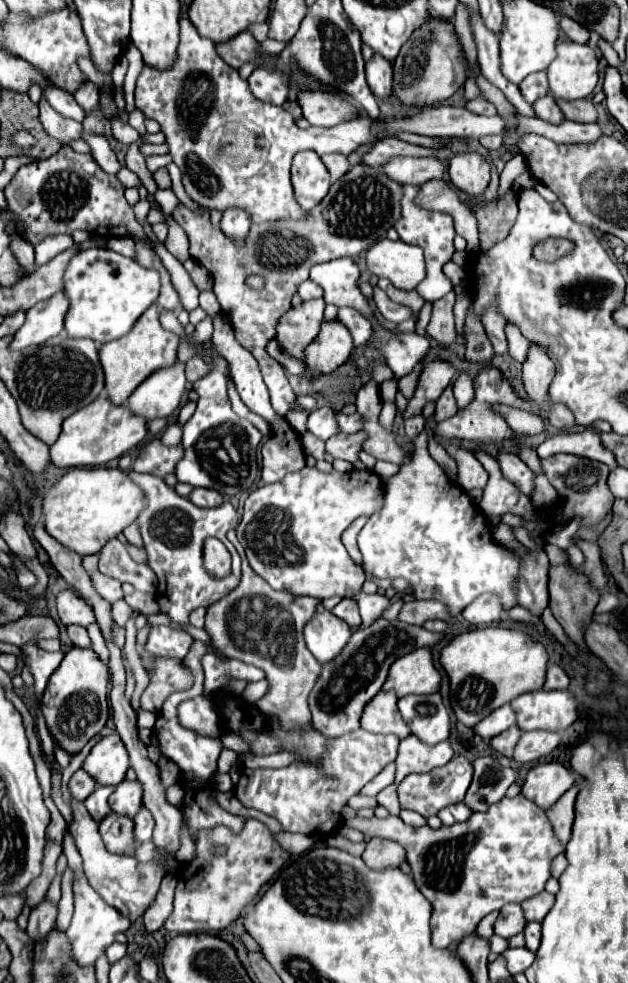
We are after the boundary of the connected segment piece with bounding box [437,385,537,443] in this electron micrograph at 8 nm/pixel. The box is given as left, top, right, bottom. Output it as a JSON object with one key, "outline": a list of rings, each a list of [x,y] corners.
{"outline":[[[499,385],[499,391],[495,393],[481,393],[481,391],[477,391],[475,393],[475,401],[469,405],[469,407],[465,407],[465,409],[459,409],[457,411],[457,415],[455,417],[451,417],[451,419],[445,419],[445,421],[441,421],[439,425],[437,425],[437,435],[441,437],[445,437],[445,439],[453,439],[453,437],[457,437],[457,439],[471,439],[471,441],[477,441],[477,443],[489,443],[489,441],[511,441],[513,439],[513,431],[509,429],[509,425],[505,423],[505,419],[497,413],[497,411],[493,411],[493,405],[495,403],[503,403],[503,405],[511,405],[511,407],[517,407],[517,409],[525,409],[525,411],[529,411],[529,413],[535,413],[537,415],[537,405],[529,405],[527,401],[521,401],[521,399],[517,399],[515,397],[515,393],[511,391],[511,387],[507,387],[507,385]]]}

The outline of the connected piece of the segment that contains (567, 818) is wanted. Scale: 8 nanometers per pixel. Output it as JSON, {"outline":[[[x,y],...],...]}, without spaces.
{"outline":[[[573,785],[549,811],[547,817],[553,825],[553,833],[555,837],[567,845],[569,837],[571,837],[571,827],[573,827],[573,805],[575,805],[575,797],[579,793],[579,785]]]}

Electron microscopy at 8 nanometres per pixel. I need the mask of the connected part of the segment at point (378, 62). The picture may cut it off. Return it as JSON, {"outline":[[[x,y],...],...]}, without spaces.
{"outline":[[[373,55],[373,59],[365,65],[365,71],[367,71],[367,83],[371,87],[371,93],[381,101],[393,99],[391,63],[385,61],[381,55]]]}

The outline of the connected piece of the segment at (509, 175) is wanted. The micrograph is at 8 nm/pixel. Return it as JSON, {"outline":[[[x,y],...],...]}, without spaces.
{"outline":[[[515,155],[513,159],[509,159],[509,161],[507,161],[507,165],[505,165],[505,169],[501,171],[501,185],[499,185],[499,193],[509,191],[509,189],[511,189],[511,185],[513,185],[513,179],[515,179],[517,175],[521,175],[523,171],[527,171],[527,163],[525,163],[523,155]]]}

